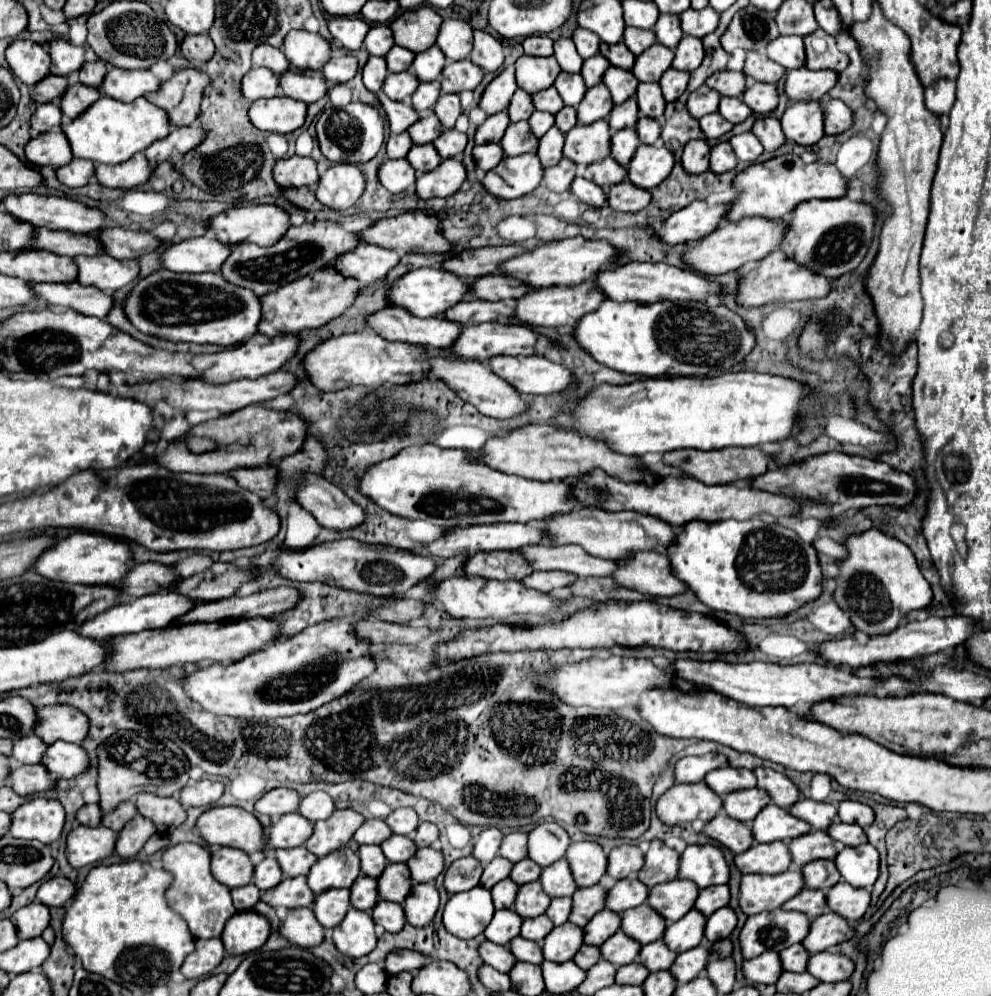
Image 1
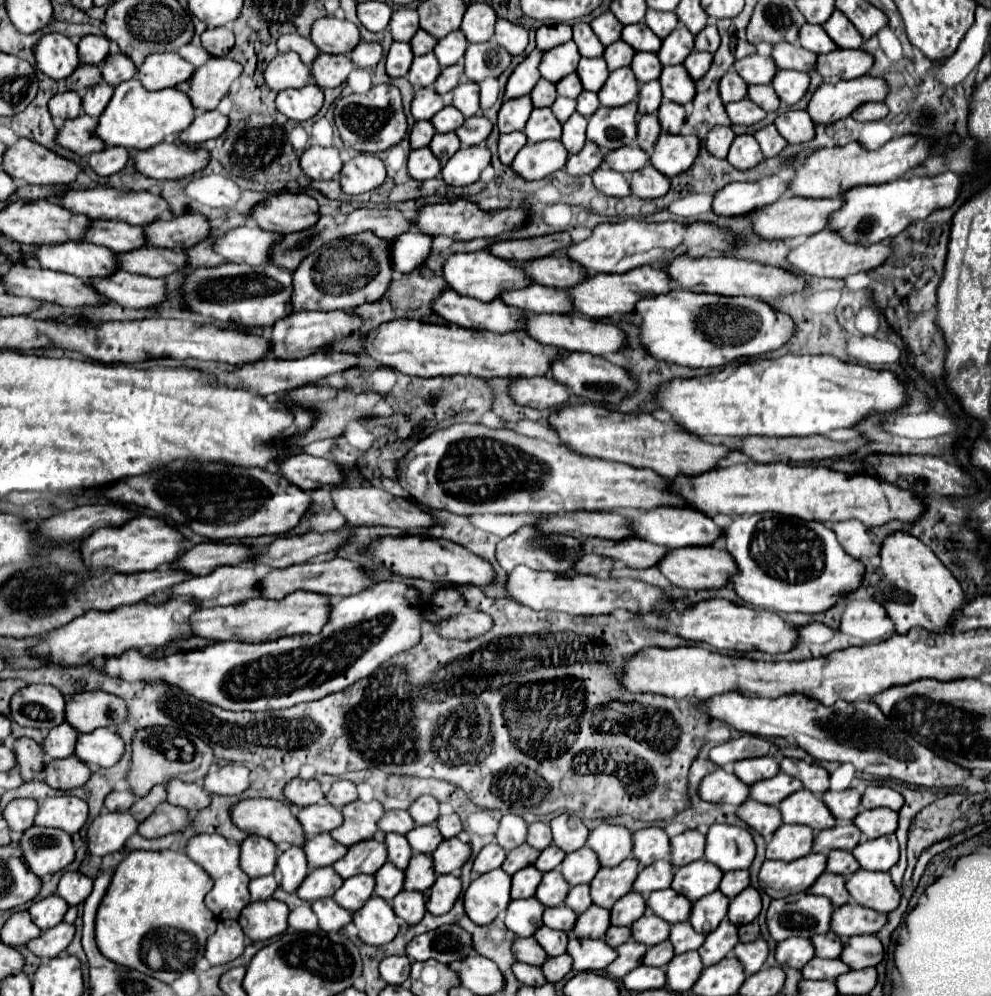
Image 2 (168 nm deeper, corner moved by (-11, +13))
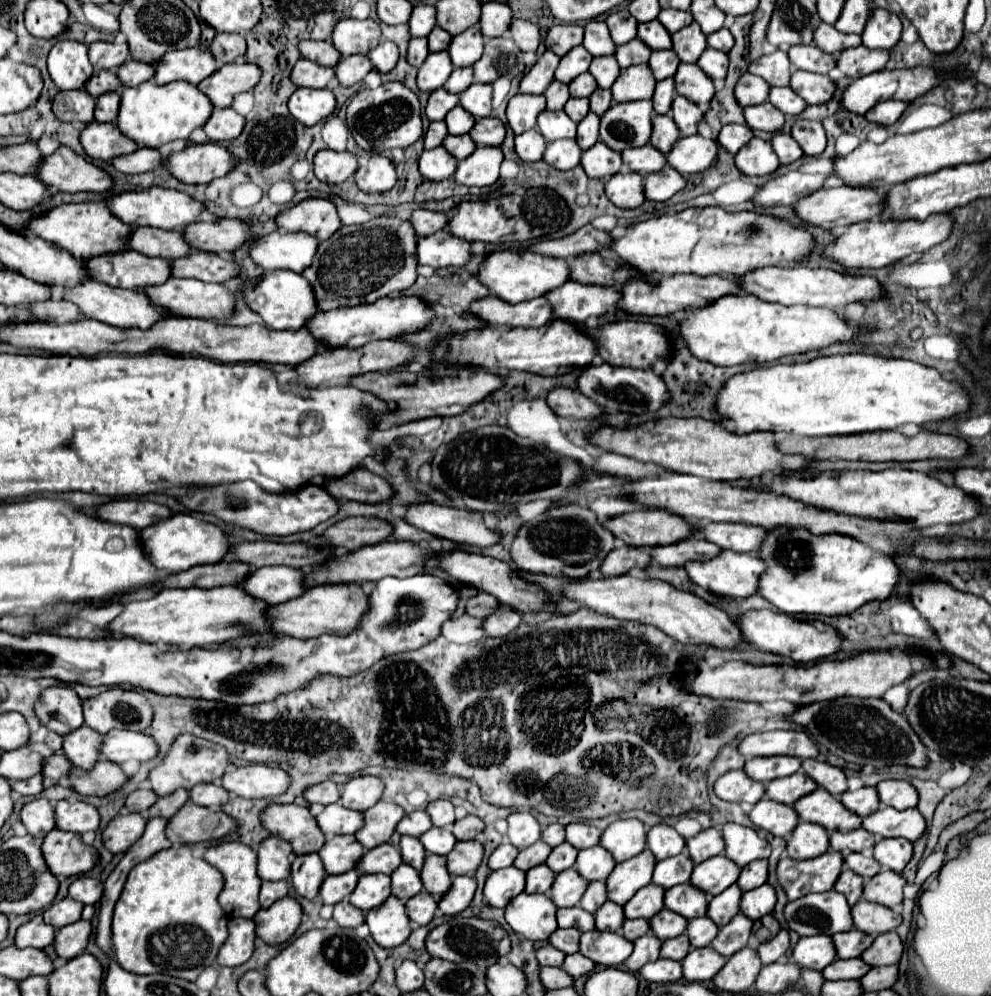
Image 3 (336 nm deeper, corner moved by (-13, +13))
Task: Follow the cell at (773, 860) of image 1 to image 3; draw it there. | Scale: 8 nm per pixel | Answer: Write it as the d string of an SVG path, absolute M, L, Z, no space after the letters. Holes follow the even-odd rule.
M801 821L795 831L793 839L787 843L787 855L791 859L813 859L823 855L829 849L829 833L821 825L811 825Z

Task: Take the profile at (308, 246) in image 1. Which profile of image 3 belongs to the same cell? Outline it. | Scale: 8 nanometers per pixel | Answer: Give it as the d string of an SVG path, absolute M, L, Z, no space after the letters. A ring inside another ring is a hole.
M419 209L419 211L413 211L413 215L411 215L409 221L413 221L417 235L425 237L425 235L437 233L437 231L441 231L441 229L447 229L447 225L449 225L449 215L447 215L447 213L437 213L437 211Z

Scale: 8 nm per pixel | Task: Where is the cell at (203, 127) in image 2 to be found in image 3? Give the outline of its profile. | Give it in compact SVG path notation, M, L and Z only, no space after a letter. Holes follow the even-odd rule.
M215 109L211 119L207 121L205 133L211 141L231 141L241 135L245 127L245 117L235 109Z

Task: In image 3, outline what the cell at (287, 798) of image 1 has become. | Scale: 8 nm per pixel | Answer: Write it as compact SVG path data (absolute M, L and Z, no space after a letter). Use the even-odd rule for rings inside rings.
M323 781L323 783L317 783L313 787L309 787L305 791L305 799L309 803L323 803L323 805L329 805L329 803L335 803L339 801L341 797L341 789L335 781Z

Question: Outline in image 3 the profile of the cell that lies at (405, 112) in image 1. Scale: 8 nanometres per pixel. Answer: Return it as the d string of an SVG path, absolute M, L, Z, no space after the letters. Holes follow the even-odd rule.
M437 89L429 95L429 103L425 107L425 113L431 121L445 119L445 115L459 103L459 95L453 95L445 89Z

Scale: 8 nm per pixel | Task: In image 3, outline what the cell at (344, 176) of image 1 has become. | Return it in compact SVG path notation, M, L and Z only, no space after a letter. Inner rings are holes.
M371 155L365 165L355 173L355 183L365 193L385 193L397 183L397 171L391 159L383 155Z

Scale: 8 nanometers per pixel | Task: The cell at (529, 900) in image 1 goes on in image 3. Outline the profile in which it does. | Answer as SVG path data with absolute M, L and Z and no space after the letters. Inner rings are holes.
M573 867L561 871L555 877L555 885L551 887L551 899L555 901L557 907L575 907L583 893L587 891L589 883L587 879L583 879Z

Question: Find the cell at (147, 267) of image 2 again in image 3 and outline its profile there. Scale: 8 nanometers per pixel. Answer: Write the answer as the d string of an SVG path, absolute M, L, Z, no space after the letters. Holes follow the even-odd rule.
M195 251L191 257L171 261L171 267L175 267L175 277L193 277L203 283L223 283L239 277L241 271L233 259L223 259L207 251Z

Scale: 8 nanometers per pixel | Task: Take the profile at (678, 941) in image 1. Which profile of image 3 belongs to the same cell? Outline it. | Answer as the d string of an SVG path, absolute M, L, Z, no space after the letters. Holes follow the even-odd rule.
M733 883L729 889L725 889L723 893L715 895L709 901L709 911L707 915L721 927L727 925L737 913L739 913L739 903L741 903L741 895L743 891L739 889L737 883Z

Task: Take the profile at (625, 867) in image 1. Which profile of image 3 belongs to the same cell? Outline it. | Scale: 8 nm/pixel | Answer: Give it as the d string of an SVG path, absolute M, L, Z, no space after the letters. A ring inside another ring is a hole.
M659 823L649 829L647 847L653 851L657 861L661 861L685 851L685 839L673 827Z

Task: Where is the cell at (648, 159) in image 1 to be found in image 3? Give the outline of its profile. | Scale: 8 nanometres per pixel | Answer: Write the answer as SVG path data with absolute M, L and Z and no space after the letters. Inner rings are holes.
M701 135L681 137L671 153L667 153L667 163L685 173L685 177L693 173L701 173L715 165L717 161L717 143L713 139L705 139Z

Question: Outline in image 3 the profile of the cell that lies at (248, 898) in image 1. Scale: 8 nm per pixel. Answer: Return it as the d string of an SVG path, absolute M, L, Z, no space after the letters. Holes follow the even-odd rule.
M263 881L261 885L261 895L259 895L259 901L261 901L261 907L267 909L271 907L275 901L287 897L287 891L289 891L289 885L287 881Z

